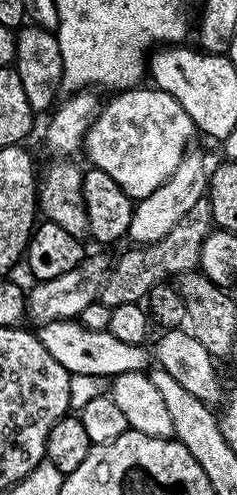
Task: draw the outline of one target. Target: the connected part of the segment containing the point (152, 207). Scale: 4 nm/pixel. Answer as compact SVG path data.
M190 148L186 151L179 167L171 171L169 178L155 191L151 191L151 195L134 204L128 240L134 246L144 247L163 239L163 235L167 235L167 231L171 231L171 227L175 227L175 223L187 215L194 203L206 200L210 172L210 166L205 166L205 157L199 150Z

